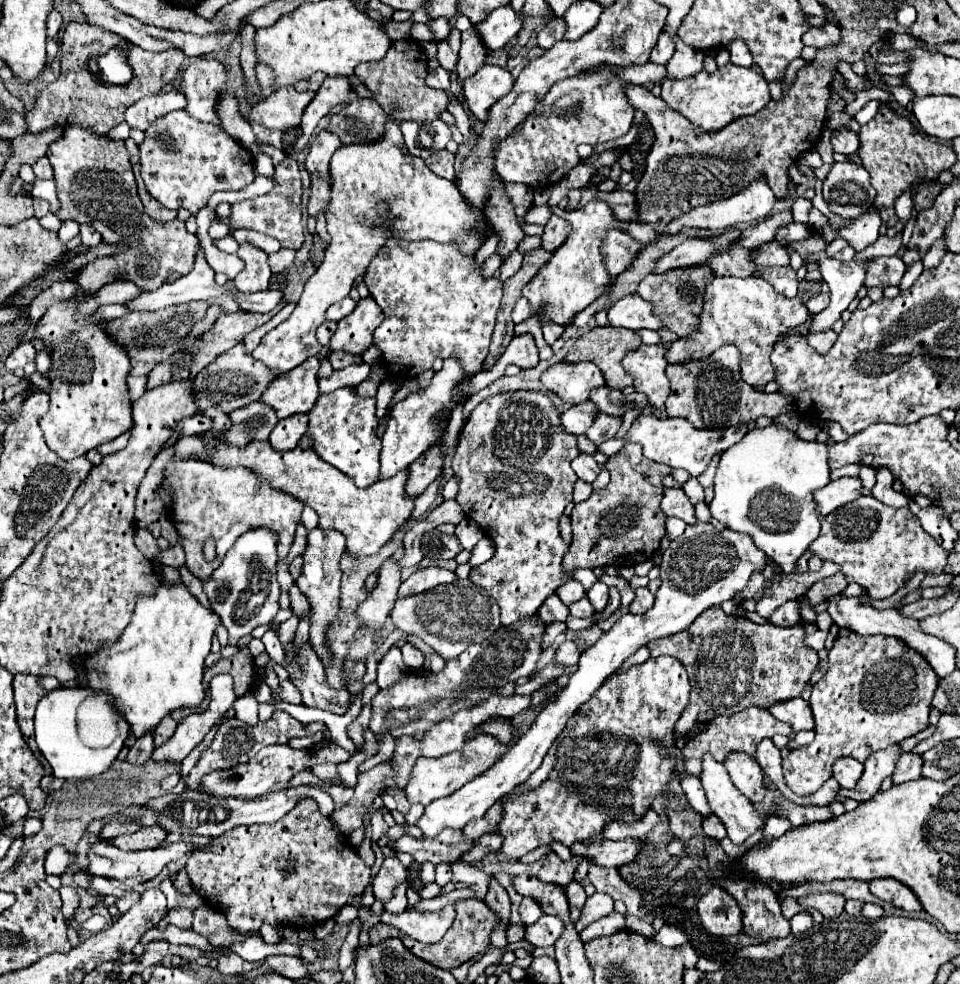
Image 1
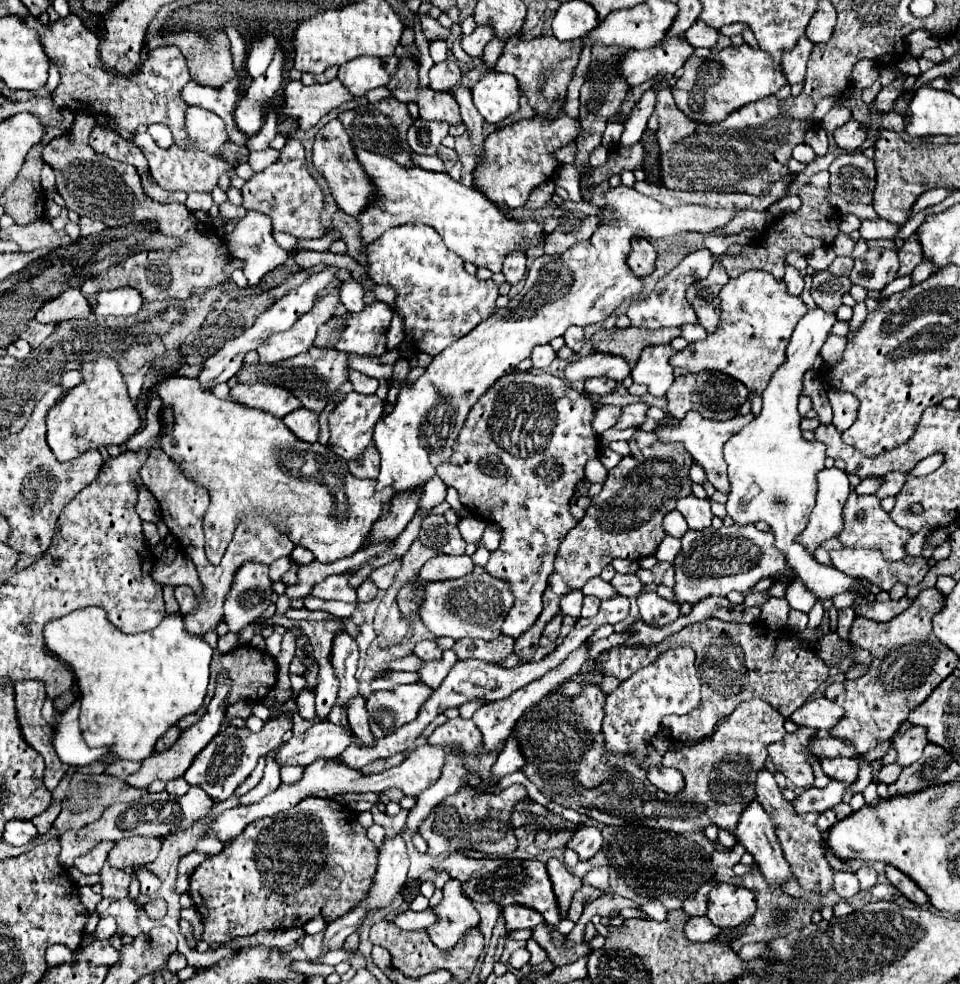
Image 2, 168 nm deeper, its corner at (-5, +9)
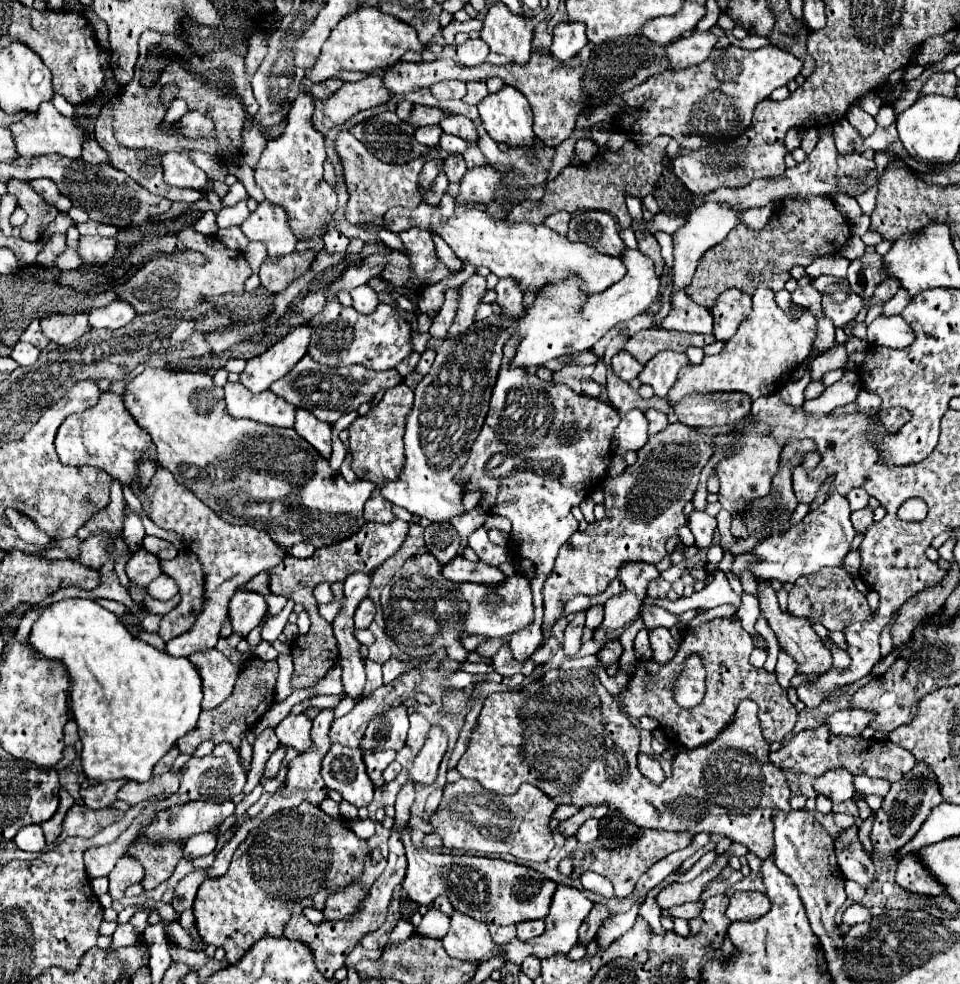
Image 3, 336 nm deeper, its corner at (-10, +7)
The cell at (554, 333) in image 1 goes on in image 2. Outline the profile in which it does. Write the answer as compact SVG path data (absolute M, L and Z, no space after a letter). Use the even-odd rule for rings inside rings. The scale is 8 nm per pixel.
M571 326L563 338L565 338L565 344L567 344L573 352L579 352L579 350L583 348L583 344L585 344L583 328L577 328L577 326Z

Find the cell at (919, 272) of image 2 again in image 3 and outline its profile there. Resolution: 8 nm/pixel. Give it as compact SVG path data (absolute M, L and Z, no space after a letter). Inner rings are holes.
M900 288L886 304L884 304L884 312L882 314L900 314L904 308L906 308L906 304L912 300L912 296L908 294L908 290L906 288Z

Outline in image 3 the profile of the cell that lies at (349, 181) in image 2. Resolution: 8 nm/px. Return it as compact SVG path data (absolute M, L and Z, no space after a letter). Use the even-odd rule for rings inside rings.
M340 130L338 138L334 140L334 150L342 162L344 168L344 180L350 194L350 200L346 204L346 220L350 224L364 224L374 222L382 226L384 214L392 206L406 206L416 208L420 204L420 194L416 194L416 182L418 174L424 166L424 158L416 158L404 166L400 164L386 164L378 158L374 158L362 142L358 142L348 130Z

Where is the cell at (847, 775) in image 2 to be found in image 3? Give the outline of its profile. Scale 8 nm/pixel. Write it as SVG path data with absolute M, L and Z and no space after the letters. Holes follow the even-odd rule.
M846 768L842 770L828 770L820 778L814 780L814 790L818 794L826 794L832 802L844 802L854 796L854 774Z

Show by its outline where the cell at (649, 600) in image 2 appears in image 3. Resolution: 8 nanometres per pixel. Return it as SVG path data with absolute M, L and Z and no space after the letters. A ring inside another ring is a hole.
M654 628L650 632L650 646L654 650L654 660L660 664L666 664L668 660L672 660L672 656L678 650L678 642L672 638L668 628Z

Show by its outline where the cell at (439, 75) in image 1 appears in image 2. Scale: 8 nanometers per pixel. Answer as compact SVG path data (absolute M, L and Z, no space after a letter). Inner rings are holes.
M445 60L445 62L433 64L433 68L429 70L429 78L431 78L429 88L437 90L437 92L445 92L445 90L453 88L455 84L459 84L459 80L463 78L463 72L457 62Z

